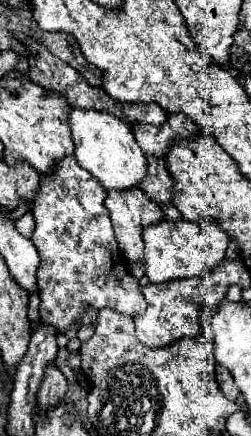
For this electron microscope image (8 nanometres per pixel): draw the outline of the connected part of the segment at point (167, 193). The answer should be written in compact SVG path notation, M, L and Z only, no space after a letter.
M147 156L147 176L139 182L139 188L145 190L157 204L171 204L173 178L165 166L163 158Z

